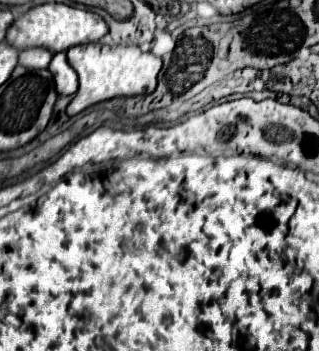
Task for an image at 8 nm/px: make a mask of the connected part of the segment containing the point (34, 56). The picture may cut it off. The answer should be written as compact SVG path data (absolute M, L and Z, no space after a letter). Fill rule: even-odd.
M26 49L26 51L20 51L18 63L26 69L46 69L50 63L50 57L52 53L46 49Z

